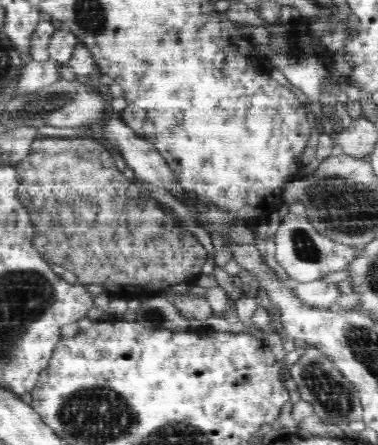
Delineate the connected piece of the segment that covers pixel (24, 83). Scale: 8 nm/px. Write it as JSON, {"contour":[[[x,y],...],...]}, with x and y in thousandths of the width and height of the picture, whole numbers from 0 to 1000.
{"contour":[[[71,130],[48,180],[42,213],[98,207],[148,182],[164,182],[161,144],[130,130],[122,137],[95,137]]]}

